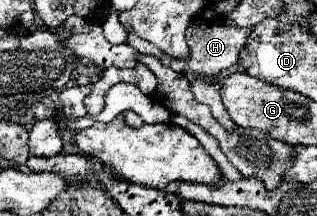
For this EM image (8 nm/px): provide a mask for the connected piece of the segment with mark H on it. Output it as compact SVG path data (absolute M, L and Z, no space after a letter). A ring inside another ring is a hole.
M190 24L186 29L185 38L189 41L189 61L185 59L173 59L171 55L163 53L159 47L151 45L149 41L143 41L141 37L135 37L135 33L127 33L127 43L131 47L135 47L139 53L145 53L145 55L155 55L161 59L161 63L165 63L167 67L171 67L173 63L173 69L179 71L179 73L197 73L197 75L217 75L225 69L229 69L231 65L237 63L239 59L239 51L245 47L247 43L247 37L249 37L251 29L249 27L235 27L235 25L205 25L205 27L199 27L199 25Z

